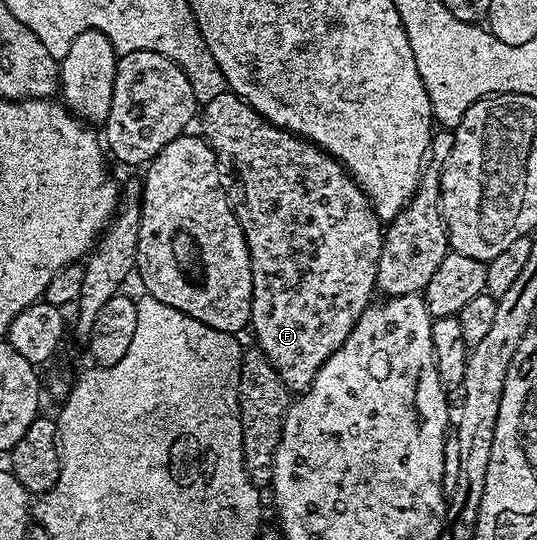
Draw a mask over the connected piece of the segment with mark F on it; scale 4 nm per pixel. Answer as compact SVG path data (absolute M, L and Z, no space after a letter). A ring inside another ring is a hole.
M227 91L216 95L216 99L205 102L200 113L200 121L201 117L201 136L223 162L230 161L239 183L242 184L242 206L239 204L236 212L242 233L246 236L246 246L250 252L250 266L252 267L252 283L254 284L249 328L254 329L254 337L258 340L255 341L257 348L261 349L268 359L268 363L272 363L272 367L276 367L276 371L287 389L291 391L304 390L316 379L316 371L320 371L323 363L342 346L344 339L348 339L352 327L356 327L360 315L366 310L367 305L371 304L373 297L370 296L375 296L376 271L384 236L383 224L375 215L374 208L370 206L370 201L362 193L361 187L354 182L346 168L336 158L328 156L325 151L318 148L317 145L313 145L311 141L303 141L295 133L289 133L286 129L271 125L251 105L241 101L234 93Z

